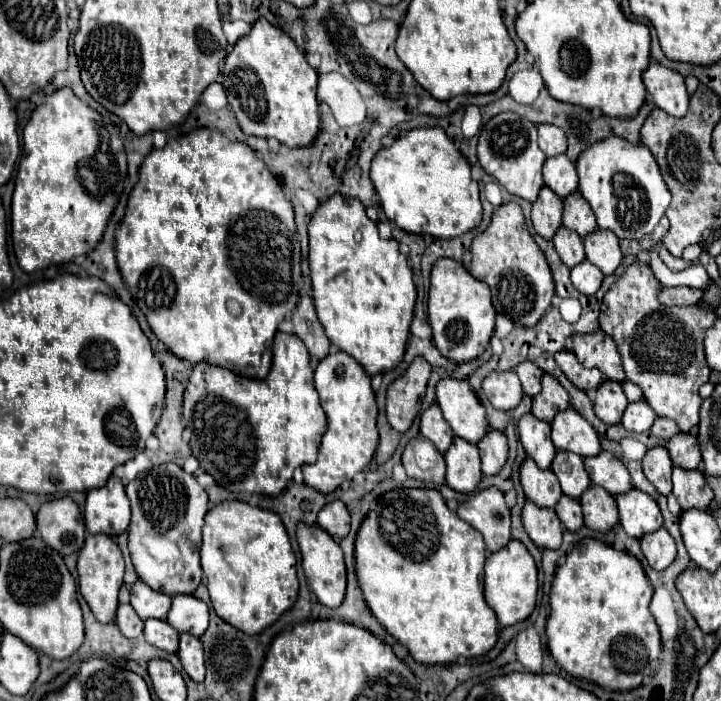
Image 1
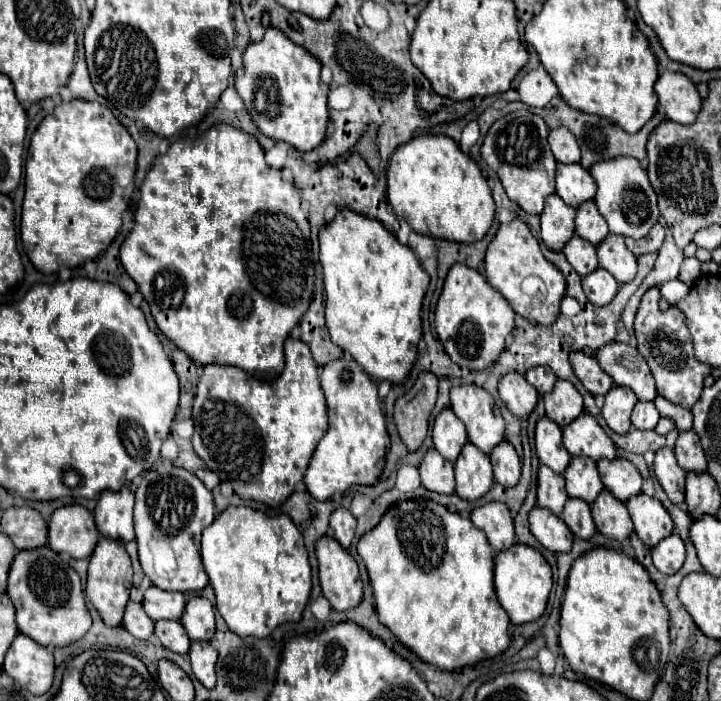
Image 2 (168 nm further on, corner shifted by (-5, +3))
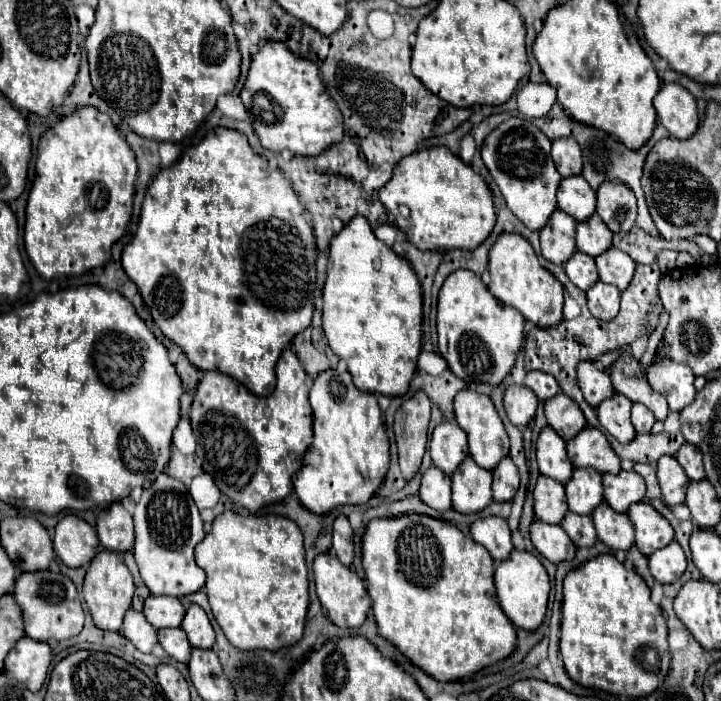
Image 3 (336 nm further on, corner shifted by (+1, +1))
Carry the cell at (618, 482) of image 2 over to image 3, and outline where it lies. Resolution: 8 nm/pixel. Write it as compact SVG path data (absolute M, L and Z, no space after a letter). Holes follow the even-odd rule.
M622 470L620 474L604 474L604 500L616 512L628 512L636 502L642 502L646 494L644 478L638 472Z

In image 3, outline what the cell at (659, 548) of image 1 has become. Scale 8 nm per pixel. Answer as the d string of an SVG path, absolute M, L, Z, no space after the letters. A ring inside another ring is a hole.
M674 540L668 546L664 546L662 550L654 552L648 560L650 560L650 574L660 584L676 582L684 574L684 570L686 570L684 550Z

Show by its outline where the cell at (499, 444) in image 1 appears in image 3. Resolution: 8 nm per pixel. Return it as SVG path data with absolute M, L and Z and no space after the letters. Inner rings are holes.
M510 458L500 460L498 468L494 468L494 484L492 484L494 500L510 502L518 490L518 484L520 484L520 476L514 462Z

